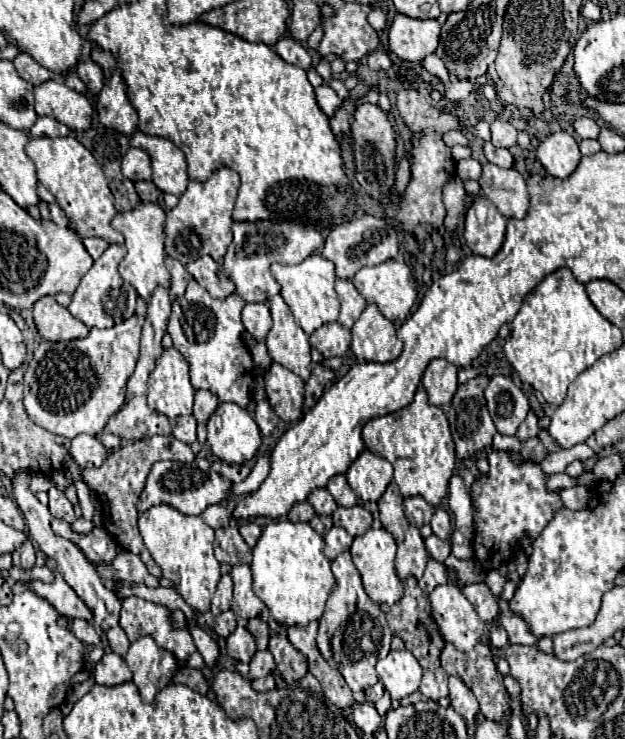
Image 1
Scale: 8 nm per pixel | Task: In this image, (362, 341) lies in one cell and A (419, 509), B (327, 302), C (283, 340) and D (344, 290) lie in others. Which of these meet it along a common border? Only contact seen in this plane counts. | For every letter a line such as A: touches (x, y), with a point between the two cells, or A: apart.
A: apart
B: apart
C: apart
D: touches (359, 316)

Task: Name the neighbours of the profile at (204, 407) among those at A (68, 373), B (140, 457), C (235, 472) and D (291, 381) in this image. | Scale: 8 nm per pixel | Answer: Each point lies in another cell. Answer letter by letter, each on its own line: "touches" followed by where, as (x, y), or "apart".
A: apart
B: apart
C: apart
D: apart

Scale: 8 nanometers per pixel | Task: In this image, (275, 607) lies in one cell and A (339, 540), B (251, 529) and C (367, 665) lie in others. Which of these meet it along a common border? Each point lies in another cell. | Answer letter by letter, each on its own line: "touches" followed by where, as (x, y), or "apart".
A: touches (323, 549)
B: touches (257, 538)
C: touches (330, 591)

